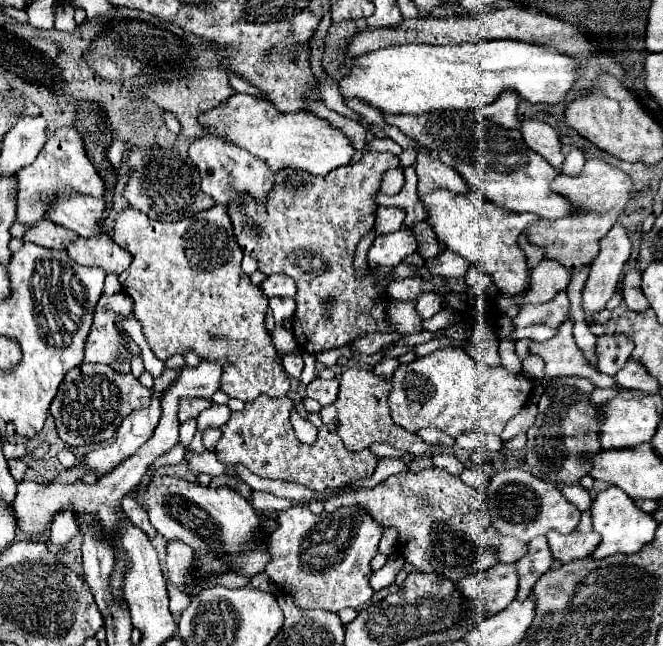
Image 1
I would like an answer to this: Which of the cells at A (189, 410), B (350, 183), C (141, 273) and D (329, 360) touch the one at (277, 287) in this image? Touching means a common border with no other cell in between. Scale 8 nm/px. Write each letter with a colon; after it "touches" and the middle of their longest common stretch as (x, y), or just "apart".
A: apart
B: touches (289, 277)
C: touches (262, 293)
D: apart

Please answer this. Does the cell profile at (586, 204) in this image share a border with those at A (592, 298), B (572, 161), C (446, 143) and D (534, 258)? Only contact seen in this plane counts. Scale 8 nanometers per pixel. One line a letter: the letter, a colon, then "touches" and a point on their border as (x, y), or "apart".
A: touches (598, 244)
B: touches (577, 174)
C: touches (563, 197)
D: touches (533, 244)

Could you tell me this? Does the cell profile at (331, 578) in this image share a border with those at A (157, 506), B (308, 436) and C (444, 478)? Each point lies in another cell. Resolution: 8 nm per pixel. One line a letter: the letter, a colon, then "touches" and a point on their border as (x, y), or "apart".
A: touches (270, 553)
B: apart
C: touches (359, 507)

